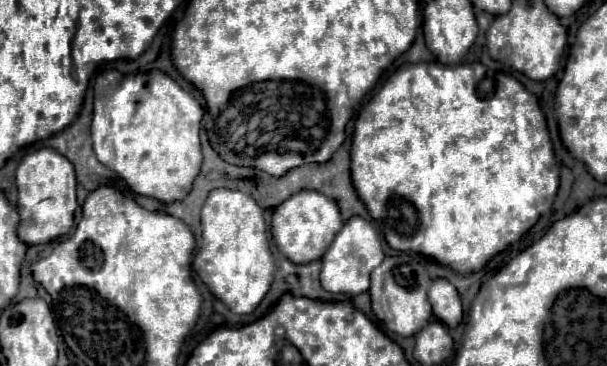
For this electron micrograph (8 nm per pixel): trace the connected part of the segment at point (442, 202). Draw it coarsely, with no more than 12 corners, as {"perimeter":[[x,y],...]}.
{"perimeter":[[410,64],[358,114],[394,250],[480,272],[551,210],[536,96]]}

